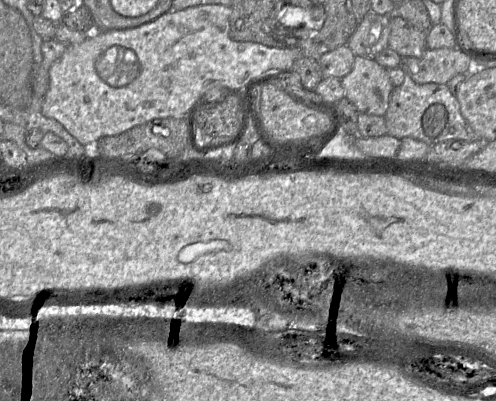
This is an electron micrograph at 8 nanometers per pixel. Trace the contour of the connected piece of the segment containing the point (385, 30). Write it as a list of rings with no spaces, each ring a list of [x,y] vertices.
[[[369,10],[347,45],[355,56],[375,57],[388,47],[390,34],[390,16],[379,15]]]

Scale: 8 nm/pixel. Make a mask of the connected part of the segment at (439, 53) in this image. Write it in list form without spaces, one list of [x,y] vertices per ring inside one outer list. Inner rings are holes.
[[[426,48],[421,56],[401,56],[399,67],[416,83],[446,84],[460,73],[470,73],[474,61],[454,48]]]

